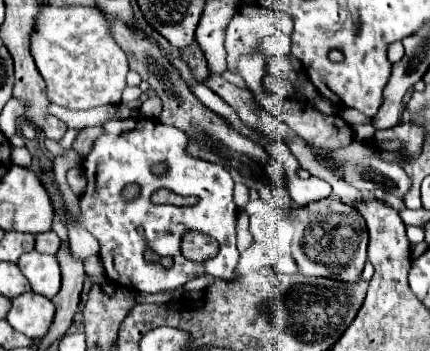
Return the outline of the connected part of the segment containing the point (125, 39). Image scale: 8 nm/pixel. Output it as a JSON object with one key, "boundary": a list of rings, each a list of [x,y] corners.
{"boundary":[[[106,16],[110,22],[110,30],[114,40],[120,44],[120,48],[126,52],[128,62],[130,62],[130,70],[136,70],[142,80],[146,80],[150,84],[150,88],[158,94],[158,98],[162,100],[164,108],[162,114],[158,116],[158,120],[162,124],[170,124],[176,128],[182,128],[188,136],[190,136],[190,144],[188,144],[188,154],[192,158],[200,158],[200,160],[208,160],[208,162],[216,162],[220,166],[224,166],[234,182],[242,182],[248,188],[256,190],[260,194],[260,198],[264,202],[268,202],[272,208],[280,208],[280,210],[290,210],[292,208],[292,198],[288,194],[286,188],[286,174],[284,168],[278,160],[274,160],[260,144],[244,138],[242,134],[238,134],[236,130],[232,130],[218,114],[210,112],[186,86],[186,82],[182,82],[182,78],[178,76],[178,72],[172,68],[172,64],[164,58],[164,54],[148,44],[142,36],[134,34],[126,24],[112,20],[110,16]]]}

